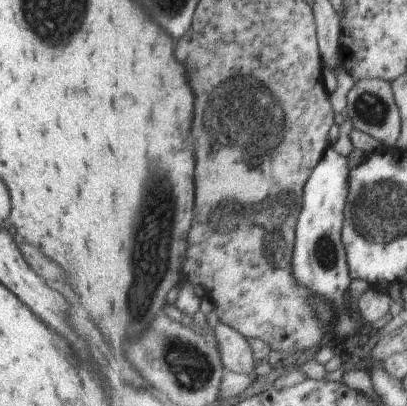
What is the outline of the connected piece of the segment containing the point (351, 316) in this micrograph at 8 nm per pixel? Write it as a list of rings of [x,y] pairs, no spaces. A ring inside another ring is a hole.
[[[330,147],[325,158],[314,170],[310,184],[306,188],[306,208],[303,209],[298,224],[298,242],[294,252],[294,276],[316,296],[330,300],[338,314],[338,336],[356,338],[362,332],[362,322],[358,320],[357,308],[350,306],[346,294],[350,292],[353,277],[350,274],[349,257],[344,243],[346,228],[346,206],[350,196],[350,164],[348,156],[336,152]]]

